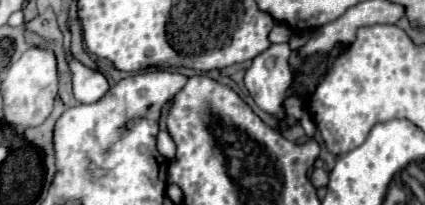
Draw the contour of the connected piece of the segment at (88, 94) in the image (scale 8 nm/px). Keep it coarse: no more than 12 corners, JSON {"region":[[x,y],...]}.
{"region":[[65,33],[67,65],[73,95],[79,103],[95,103],[109,89],[99,71],[73,57],[69,33]]}

